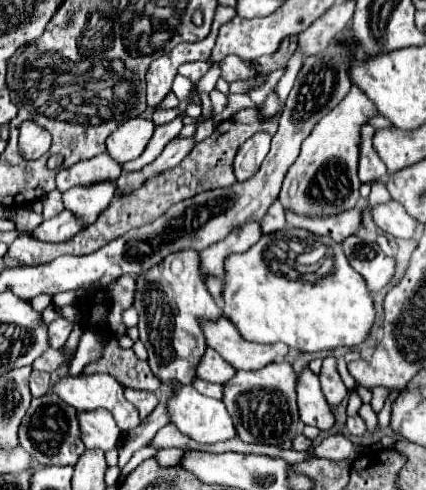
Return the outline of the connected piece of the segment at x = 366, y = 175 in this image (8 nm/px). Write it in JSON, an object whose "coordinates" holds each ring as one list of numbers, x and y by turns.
{"coordinates":[[371,124,363,126,363,146,361,146,361,158,359,158,359,180,361,182,373,182,387,176,387,168,383,160,377,156,373,148,373,136,375,128]]}

